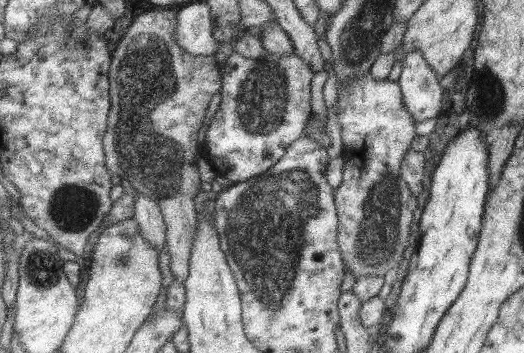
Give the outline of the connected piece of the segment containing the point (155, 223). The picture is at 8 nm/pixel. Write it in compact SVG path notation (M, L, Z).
M137 193L133 200L133 220L139 226L139 234L153 246L153 248L165 248L165 223L157 207L157 202L151 200L145 194Z

